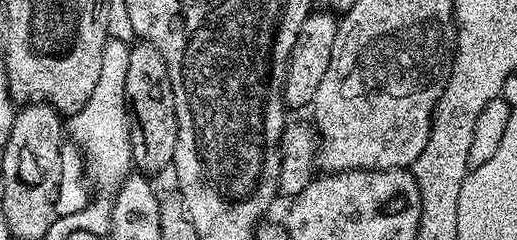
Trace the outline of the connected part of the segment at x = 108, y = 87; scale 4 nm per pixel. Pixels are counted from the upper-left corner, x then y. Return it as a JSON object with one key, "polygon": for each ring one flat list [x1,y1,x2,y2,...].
{"polygon":[[111,38,107,40,104,57,101,59,100,78,89,103,66,121,69,138,83,154,87,182,95,187,95,196,107,193,108,203,114,203,119,193,119,185,126,181,133,170,130,116,124,95,129,54,129,44]]}

